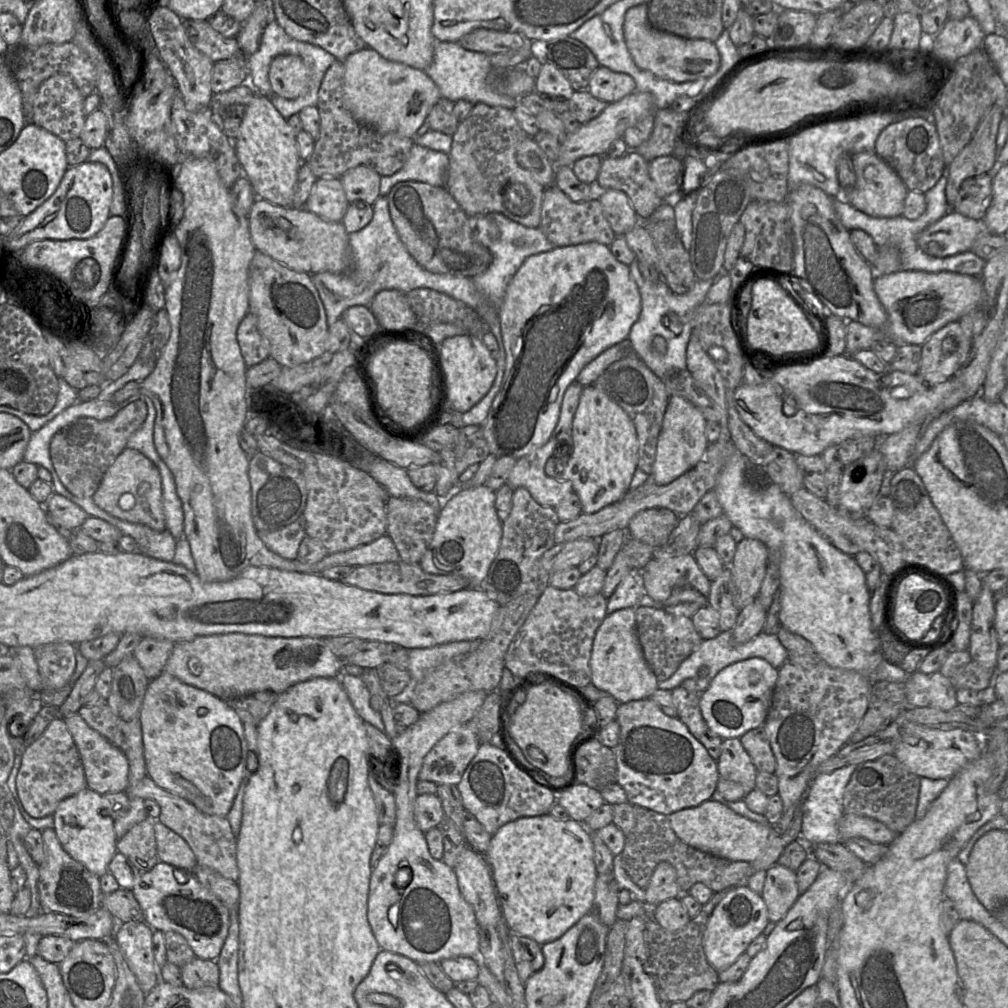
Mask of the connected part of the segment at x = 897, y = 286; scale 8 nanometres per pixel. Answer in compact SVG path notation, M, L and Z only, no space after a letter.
M899 270L885 275L876 274L873 281L874 291L887 314L887 322L883 329L865 326L856 321L847 321L846 353L851 356L855 352L870 347L878 340L889 340L896 346L915 344L922 345L933 333L946 324L959 319L978 308L983 298L983 282L981 276L959 274L949 271L929 273L916 270Z

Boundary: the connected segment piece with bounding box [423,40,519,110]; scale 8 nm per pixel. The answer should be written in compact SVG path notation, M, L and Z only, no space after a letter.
M435 40L432 62L423 71L433 80L441 96L454 103L458 100L466 100L473 105L483 103L513 110L518 106L519 99L499 94L488 86L487 75L491 69L489 54L469 51L458 42Z

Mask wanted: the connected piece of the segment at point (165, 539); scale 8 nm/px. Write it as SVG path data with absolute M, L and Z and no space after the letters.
M108 515L105 521L118 528L123 535L136 541L137 551L157 560L171 562L175 555L177 540L168 529L155 531L145 525L130 525Z

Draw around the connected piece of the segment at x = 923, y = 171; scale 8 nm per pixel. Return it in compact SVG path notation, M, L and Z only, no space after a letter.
M908 117L888 125L877 137L875 153L894 169L908 191L925 193L944 174L945 163L936 127L921 117Z

